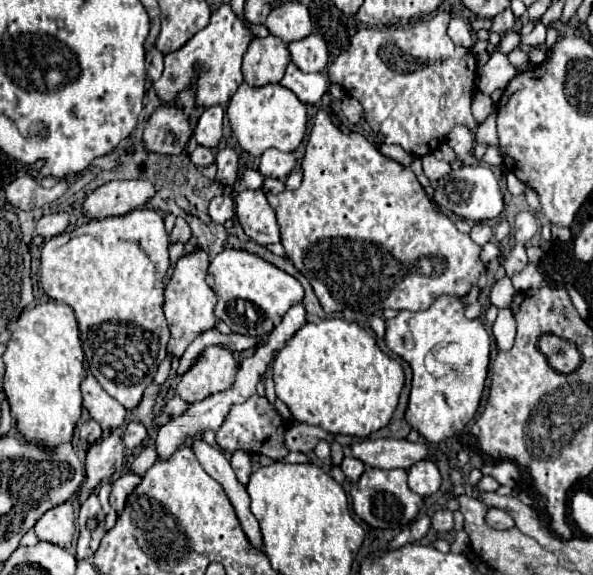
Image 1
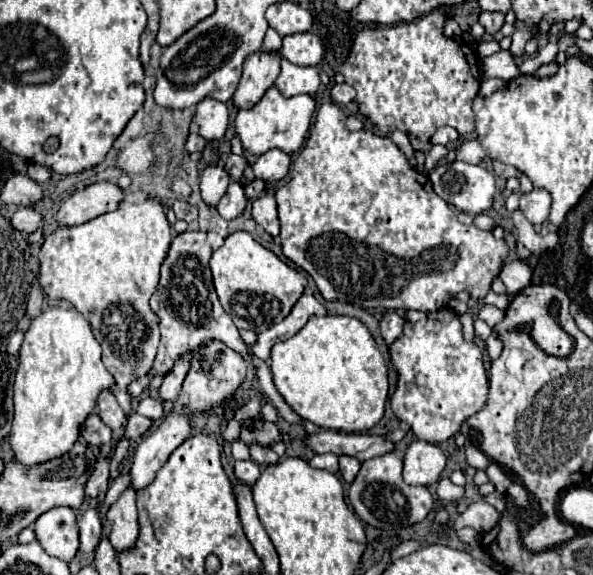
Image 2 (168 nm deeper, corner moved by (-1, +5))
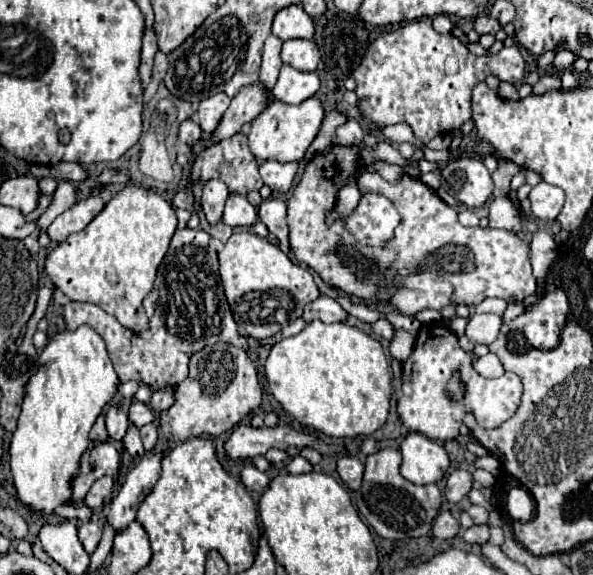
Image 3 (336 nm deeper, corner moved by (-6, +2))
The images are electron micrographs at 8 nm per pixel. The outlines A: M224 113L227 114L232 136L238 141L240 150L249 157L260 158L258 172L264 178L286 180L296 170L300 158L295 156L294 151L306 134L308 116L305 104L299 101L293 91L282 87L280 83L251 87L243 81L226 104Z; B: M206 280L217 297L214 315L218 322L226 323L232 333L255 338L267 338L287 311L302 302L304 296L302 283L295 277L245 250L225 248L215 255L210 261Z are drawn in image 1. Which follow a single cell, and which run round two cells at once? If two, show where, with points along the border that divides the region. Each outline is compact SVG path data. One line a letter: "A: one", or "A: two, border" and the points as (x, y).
A: two, border (293, 152), (291, 150), (283, 151), (271, 147), (260, 157)
B: one

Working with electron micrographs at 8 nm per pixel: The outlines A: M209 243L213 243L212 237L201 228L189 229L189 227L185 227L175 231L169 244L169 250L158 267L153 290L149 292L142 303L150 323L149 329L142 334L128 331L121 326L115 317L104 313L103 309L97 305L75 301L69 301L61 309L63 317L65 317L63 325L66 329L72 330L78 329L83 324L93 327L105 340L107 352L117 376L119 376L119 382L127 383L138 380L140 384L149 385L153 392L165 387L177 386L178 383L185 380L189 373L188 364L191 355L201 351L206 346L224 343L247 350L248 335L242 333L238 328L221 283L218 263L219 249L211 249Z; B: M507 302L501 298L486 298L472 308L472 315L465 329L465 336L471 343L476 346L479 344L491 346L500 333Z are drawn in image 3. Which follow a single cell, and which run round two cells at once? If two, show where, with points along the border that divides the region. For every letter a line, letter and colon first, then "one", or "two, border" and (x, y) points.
A: one
B: two, border (472, 313), (495, 312), (502, 316)

